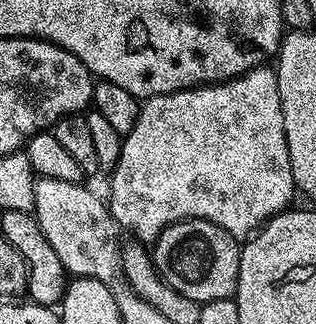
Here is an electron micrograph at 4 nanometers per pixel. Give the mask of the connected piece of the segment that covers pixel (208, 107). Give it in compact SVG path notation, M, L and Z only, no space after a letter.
M260 64L237 78L229 78L214 84L190 86L187 90L178 90L168 94L158 94L146 99L140 105L137 124L125 135L122 135L123 147L121 156L117 160L114 170L110 171L111 198L109 207L117 227L131 233L135 240L154 240L166 226L173 222L180 222L186 218L204 218L229 232L237 240L246 240L268 222L274 214L279 214L292 205L291 197L297 194L293 172L289 164L289 144L285 140L285 120L281 116L281 96L277 92L277 76L270 65Z

